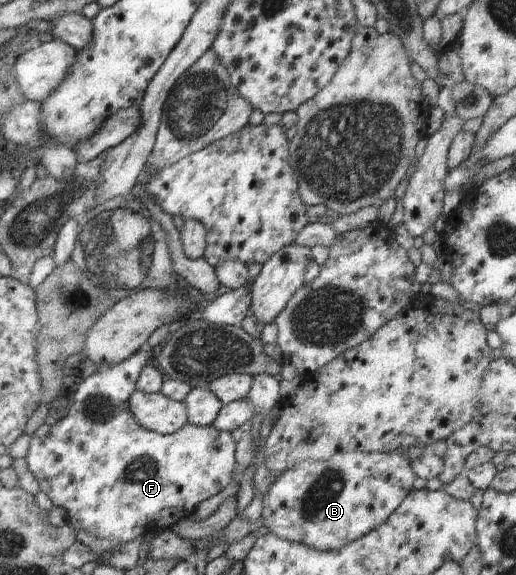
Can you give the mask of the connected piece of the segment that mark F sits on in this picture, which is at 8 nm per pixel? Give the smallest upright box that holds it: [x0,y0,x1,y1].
[25,346,236,556]

